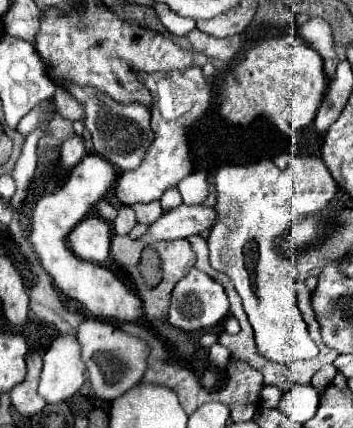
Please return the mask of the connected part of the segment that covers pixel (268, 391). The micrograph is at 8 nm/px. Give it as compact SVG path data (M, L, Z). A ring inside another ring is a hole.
M263 386L261 388L261 406L263 408L277 408L281 400L281 390L277 386Z

